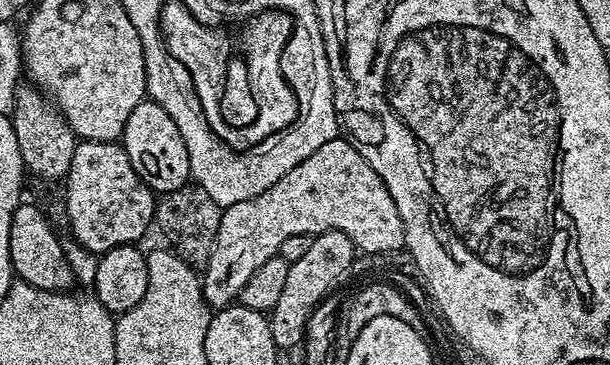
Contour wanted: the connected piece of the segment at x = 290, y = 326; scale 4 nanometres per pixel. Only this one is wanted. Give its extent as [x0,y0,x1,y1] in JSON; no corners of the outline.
[269,231,357,349]

